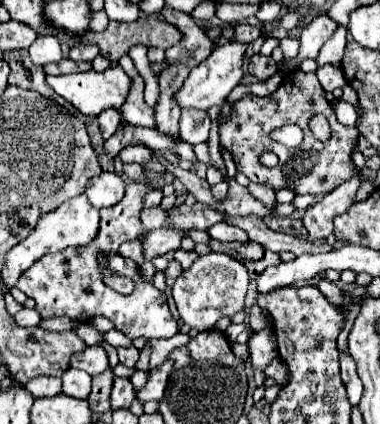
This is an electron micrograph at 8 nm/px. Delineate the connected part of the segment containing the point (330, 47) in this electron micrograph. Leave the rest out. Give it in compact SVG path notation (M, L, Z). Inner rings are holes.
M337 27L337 31L333 33L333 37L323 45L321 53L317 55L317 65L339 65L341 59L343 59L343 49L347 45L345 41L345 35L347 35L347 27Z

